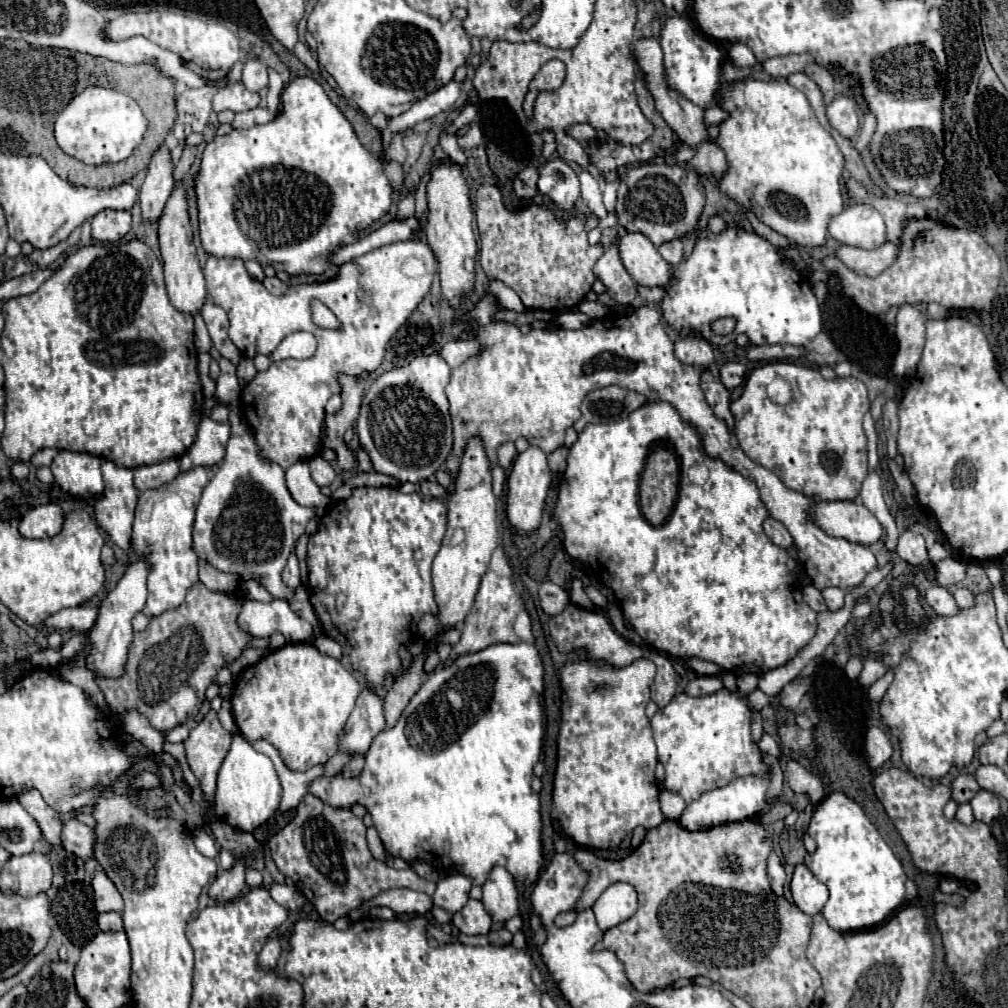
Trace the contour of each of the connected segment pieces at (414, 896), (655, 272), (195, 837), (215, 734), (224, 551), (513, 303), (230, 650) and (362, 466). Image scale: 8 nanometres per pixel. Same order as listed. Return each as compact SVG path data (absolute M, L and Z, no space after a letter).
M390 889L374 897L374 901L368 901L360 909L354 909L354 913L350 913L348 917L356 921L360 919L360 915L366 915L368 909L378 907L378 905L390 907L398 915L424 915L432 909L432 899L426 893L412 891L412 889Z
M622 231L616 237L622 265L638 285L664 287L672 277L672 267L662 261L662 255L648 237L634 231Z
M194 829L194 831L192 831L192 841L194 841L196 849L198 849L202 855L206 855L206 857L216 857L216 855L218 855L218 847L216 847L214 839L212 839L206 831Z
M214 711L206 713L204 719L190 731L184 749L186 761L200 781L202 797L208 803L214 803L216 793L216 775L230 749L232 735L220 725Z
M238 405L230 407L228 413L228 423L230 423L230 437L226 443L226 455L222 459L220 469L212 475L208 485L202 491L202 499L196 509L196 521L194 521L194 549L200 559L210 563L212 567L224 571L224 573L234 573L240 579L256 579L260 581L262 587L266 587L276 599L286 599L292 601L294 589L286 589L282 583L282 567L286 565L288 555L294 549L296 539L304 533L306 523L314 517L318 517L316 509L312 507L302 507L298 505L284 481L284 469L264 457L260 457L260 447L256 443L254 431L246 423L244 415L240 413Z
M500 281L490 283L490 291L498 297L498 301L500 301L502 307L512 309L512 311L516 311L516 313L534 313L534 311L528 311L528 307L520 301L520 297L518 297L510 287L502 285Z
M198 583L190 589L186 601L178 609L150 619L148 629L134 635L124 677L114 681L96 679L110 709L118 715L136 709L154 729L170 731L168 727L174 727L174 709L168 703L172 693L180 687L206 689L214 681L218 669L232 663L246 649L250 637L242 633L236 623L240 607L242 599L208 591Z
M362 445L356 451L356 471L358 473L370 473L370 471L374 471L372 461L370 461L370 455L368 455L368 451Z

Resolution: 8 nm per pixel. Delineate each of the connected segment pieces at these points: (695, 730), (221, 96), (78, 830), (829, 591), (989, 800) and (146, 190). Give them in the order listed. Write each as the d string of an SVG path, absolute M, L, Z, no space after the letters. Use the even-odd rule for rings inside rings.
M752 673L738 677L738 693L722 689L706 697L676 695L666 707L652 717L652 733L658 747L658 761L666 769L664 787L678 793L686 803L698 799L702 793L724 787L734 779L748 775L772 775L764 763L764 753L752 741L748 707L748 693L756 689Z
M228 83L226 87L218 89L218 93L214 95L214 111L220 113L224 109L230 111L248 111L258 107L258 93L250 93L242 83Z
M68 819L62 825L62 841L64 841L64 847L70 849L70 853L74 853L82 859L94 857L92 855L92 847L94 847L92 827L88 827L76 819Z
M826 587L822 591L822 597L826 599L826 605L830 611L838 611L844 607L844 591L838 587Z
M980 791L972 801L970 801L972 809L974 809L974 817L976 821L982 821L986 825L990 825L994 819L1000 817L1000 799L990 793L990 791Z
M160 145L152 155L152 161L146 169L146 177L140 189L140 205L144 219L154 221L162 215L164 205L174 187L172 171L174 171L174 163L170 157L170 149L166 145Z

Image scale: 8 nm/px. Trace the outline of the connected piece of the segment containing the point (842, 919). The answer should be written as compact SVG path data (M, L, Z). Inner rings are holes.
M830 793L816 805L808 835L816 841L818 851L806 855L808 869L828 887L830 899L822 909L828 925L838 931L868 929L892 915L904 903L906 875L902 863L868 821L864 811L844 793Z

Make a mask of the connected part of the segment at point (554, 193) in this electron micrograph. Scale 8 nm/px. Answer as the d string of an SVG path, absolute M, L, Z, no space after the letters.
M562 159L548 161L544 165L544 169L540 171L540 177L538 177L536 185L538 185L538 191L548 195L552 205L562 213L572 211L574 203L580 197L578 175Z

